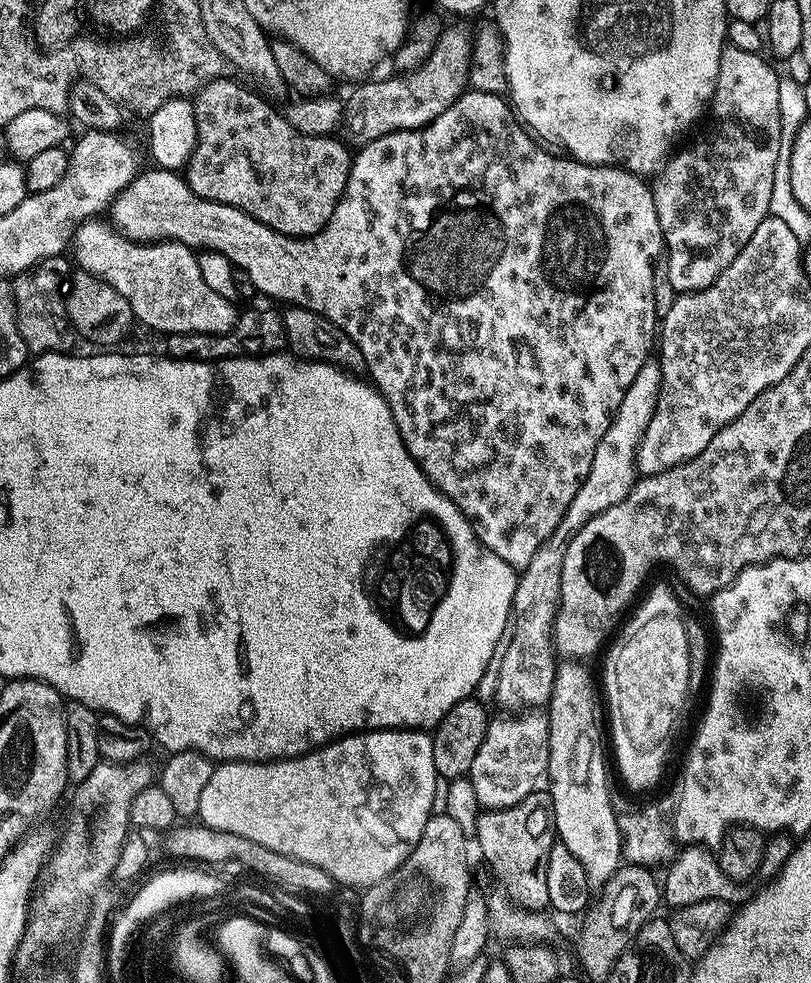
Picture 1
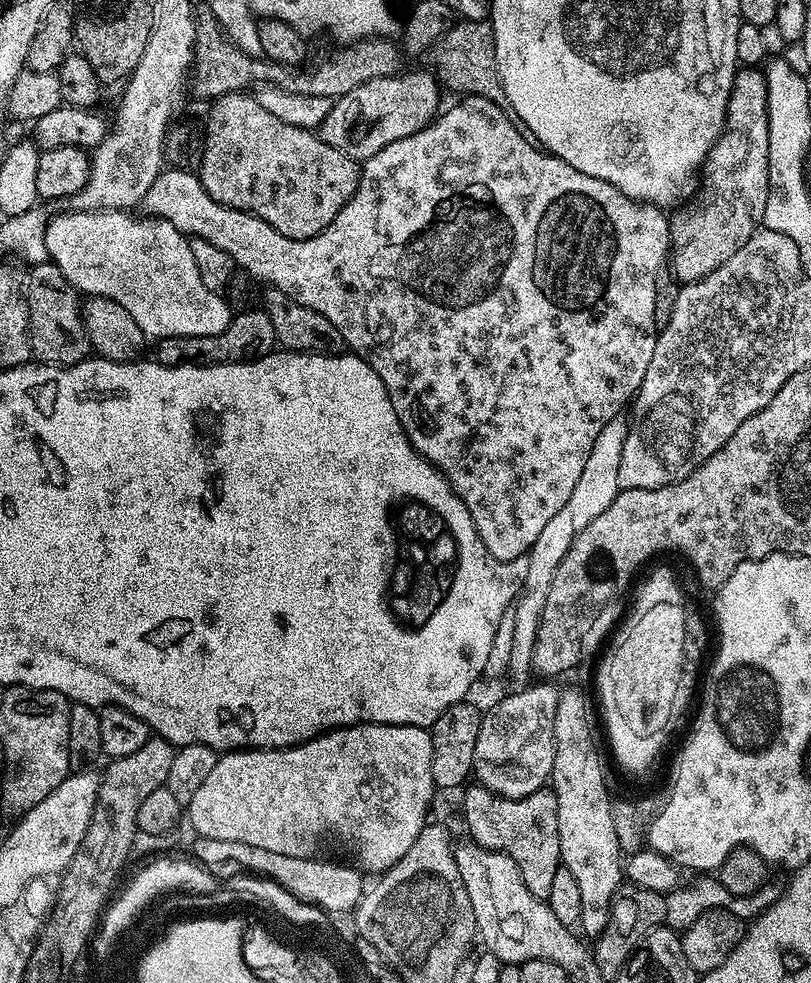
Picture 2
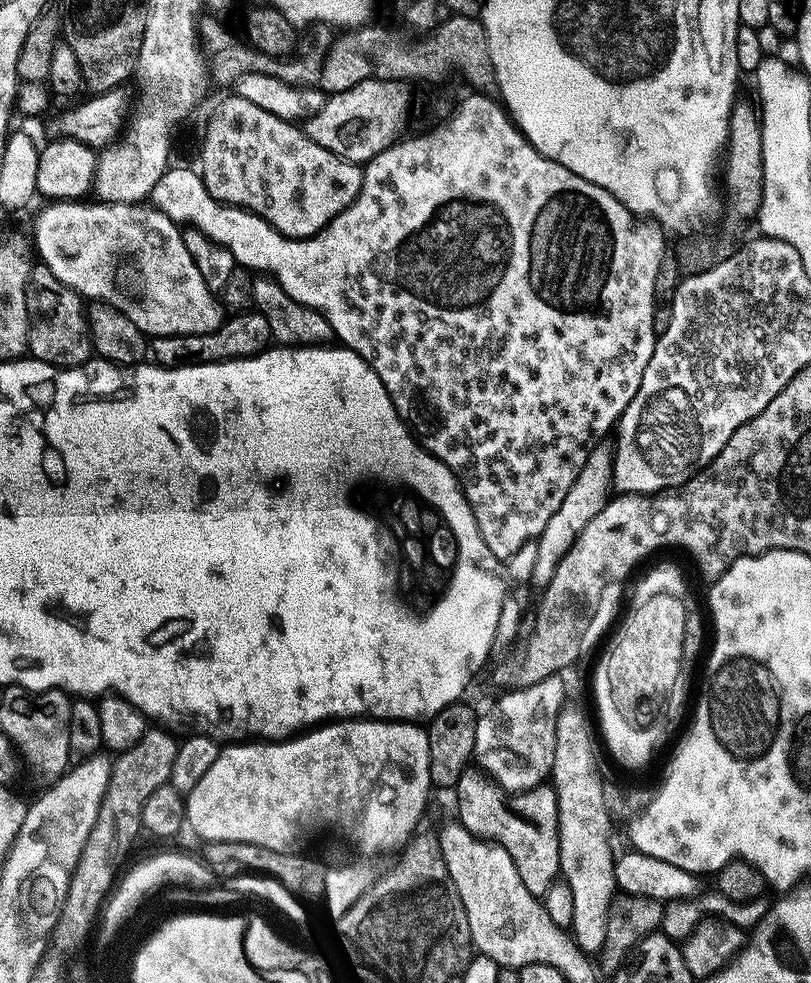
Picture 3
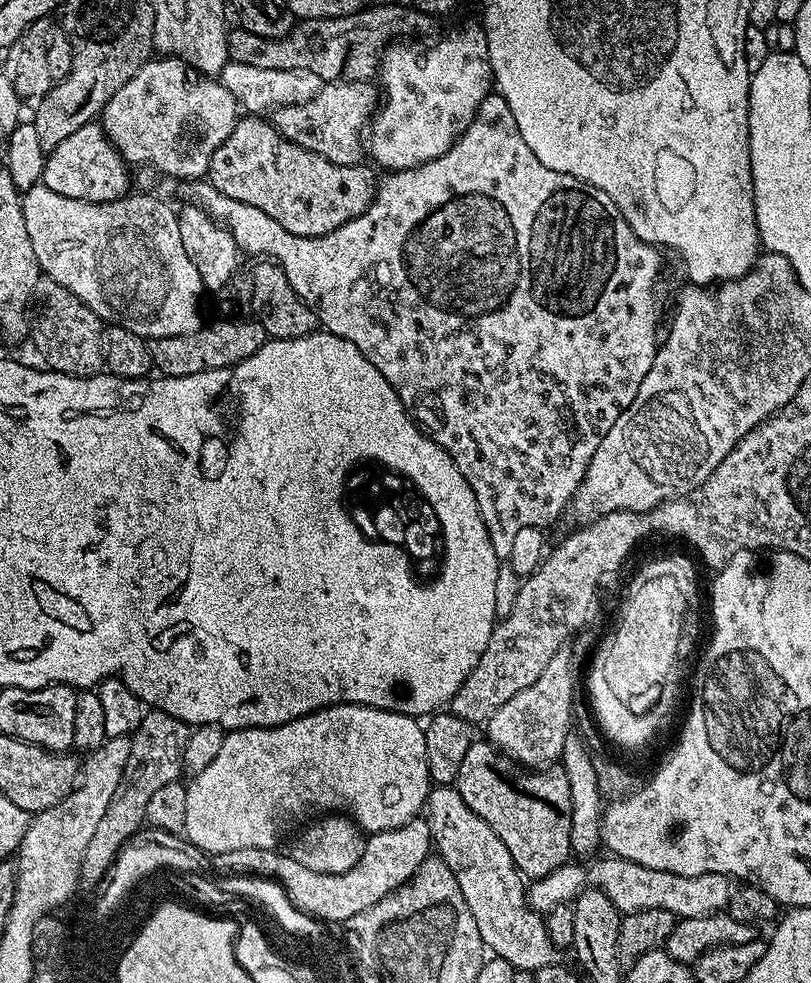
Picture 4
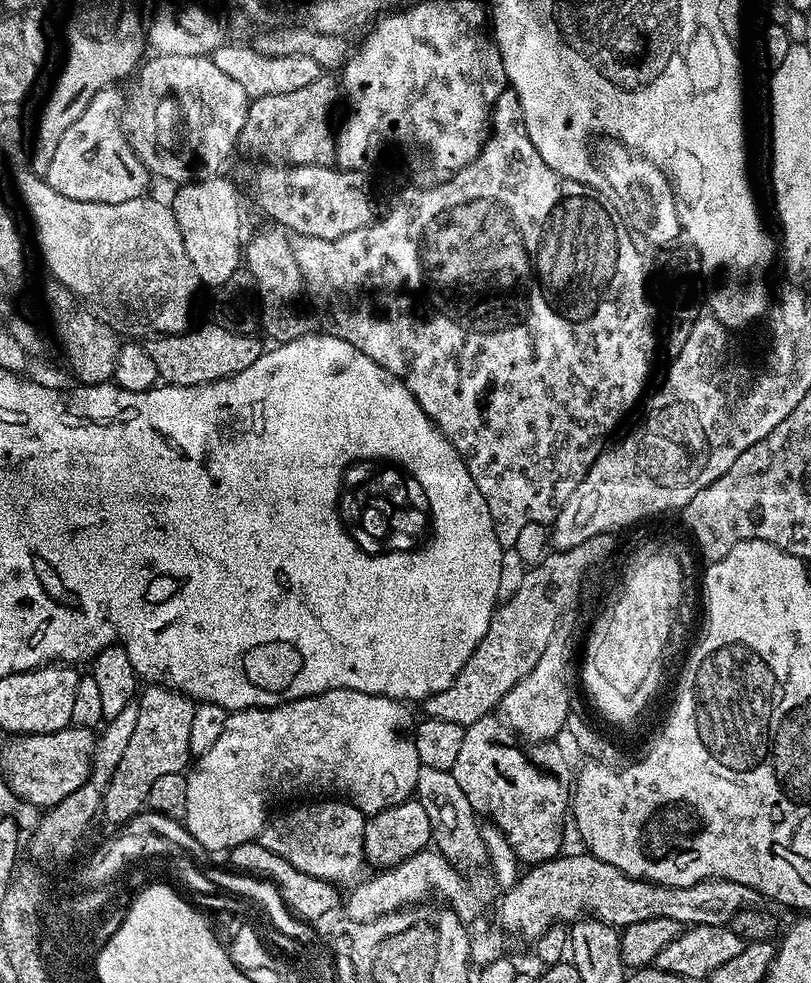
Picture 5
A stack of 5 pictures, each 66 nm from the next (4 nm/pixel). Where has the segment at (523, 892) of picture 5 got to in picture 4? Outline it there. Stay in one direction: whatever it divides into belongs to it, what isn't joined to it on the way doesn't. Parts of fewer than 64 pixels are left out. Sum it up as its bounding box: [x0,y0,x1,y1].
[526,859,733,920]

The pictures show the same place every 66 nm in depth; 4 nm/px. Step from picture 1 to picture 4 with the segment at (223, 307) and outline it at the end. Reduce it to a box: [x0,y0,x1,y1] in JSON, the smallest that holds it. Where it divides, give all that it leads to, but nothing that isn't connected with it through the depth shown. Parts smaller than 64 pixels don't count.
[22,183,206,340]

